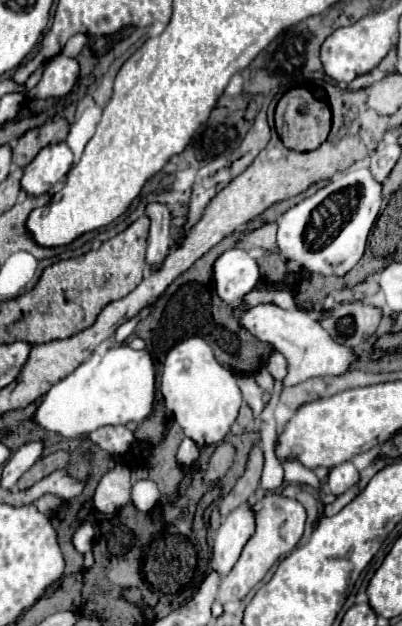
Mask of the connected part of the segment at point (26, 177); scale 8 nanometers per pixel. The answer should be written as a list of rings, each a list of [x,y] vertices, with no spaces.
[[[66,143],[48,145],[34,157],[32,163],[24,167],[20,185],[32,197],[44,195],[68,173],[70,165],[72,165],[72,151]]]

